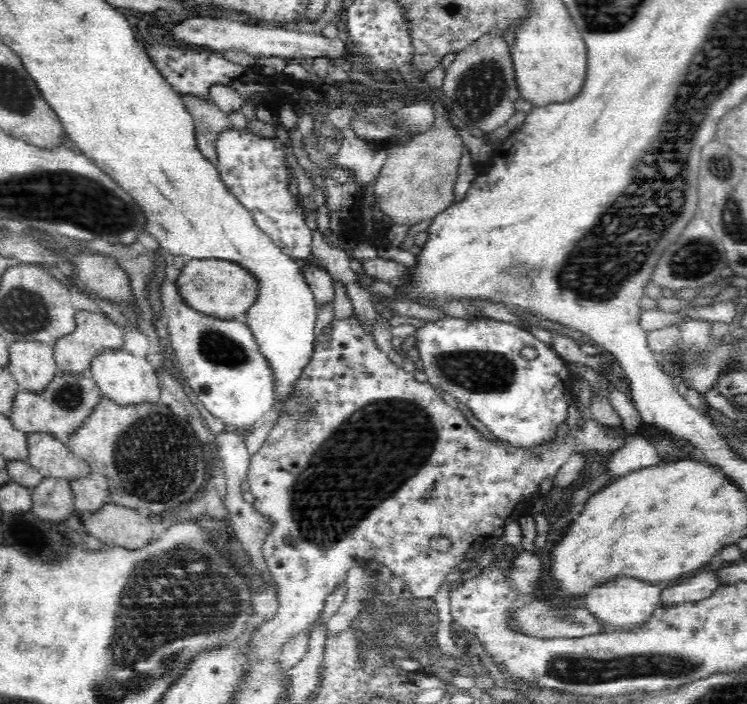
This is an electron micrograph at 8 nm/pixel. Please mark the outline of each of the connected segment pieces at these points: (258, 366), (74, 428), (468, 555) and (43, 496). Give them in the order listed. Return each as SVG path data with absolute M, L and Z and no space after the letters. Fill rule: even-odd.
M165 281L160 288L162 293L162 310L164 321L168 324L168 333L171 347L177 357L178 368L186 377L188 386L204 404L206 410L220 418L229 428L250 429L257 426L273 403L272 376L270 369L258 353L254 343L254 336L250 335L248 328L233 319L221 320L200 315L192 311L180 299L173 282Z
M60 374L40 396L20 391L13 402L9 421L12 428L22 434L50 435L67 445L70 439L85 426L86 420L89 420L103 399L104 395L90 376L84 378Z
M487 537L468 548L463 552L461 559L452 570L456 572L474 572L474 576L486 575L486 572L497 568L498 575L501 575L503 582L510 588L509 580L513 574L513 564L523 552L520 544L508 544L500 537Z
M46 479L31 490L32 512L47 523L64 523L74 514L75 498L69 482Z

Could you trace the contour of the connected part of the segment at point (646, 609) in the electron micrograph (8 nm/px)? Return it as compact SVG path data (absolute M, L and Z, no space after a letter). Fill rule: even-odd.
M617 574L607 579L596 581L583 595L585 605L598 616L598 619L610 623L610 629L636 625L649 619L661 598L663 587L635 576Z

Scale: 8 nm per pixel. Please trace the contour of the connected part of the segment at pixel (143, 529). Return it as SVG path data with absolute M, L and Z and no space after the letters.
M106 504L98 515L81 515L88 536L100 540L107 548L136 552L153 542L155 532L150 518L128 508Z

